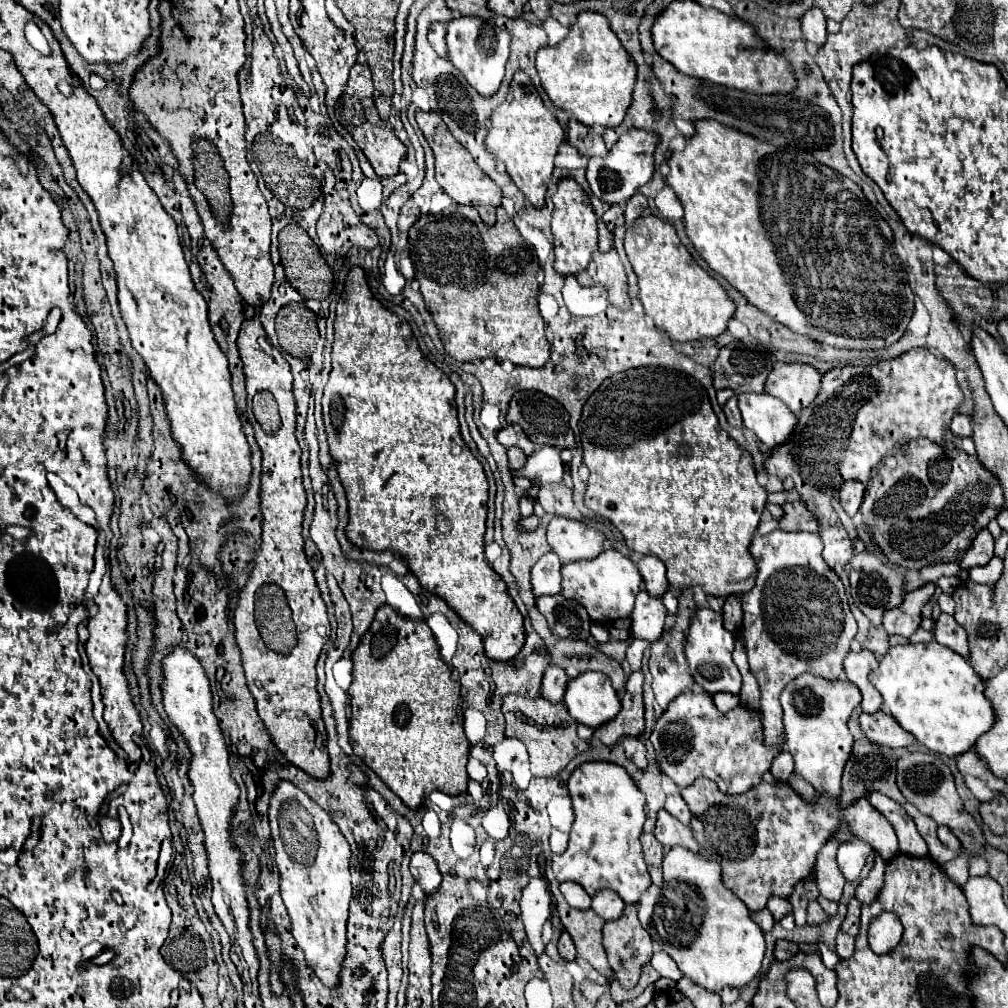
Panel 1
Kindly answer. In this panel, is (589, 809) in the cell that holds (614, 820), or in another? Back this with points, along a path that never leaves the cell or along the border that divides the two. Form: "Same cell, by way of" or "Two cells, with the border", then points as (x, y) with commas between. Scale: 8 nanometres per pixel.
Same cell, by way of (601, 813)

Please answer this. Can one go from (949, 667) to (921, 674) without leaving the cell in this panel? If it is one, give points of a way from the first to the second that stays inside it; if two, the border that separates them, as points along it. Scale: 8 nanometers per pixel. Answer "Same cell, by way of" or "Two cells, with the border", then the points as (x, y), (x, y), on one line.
Same cell, by way of (935, 677)

